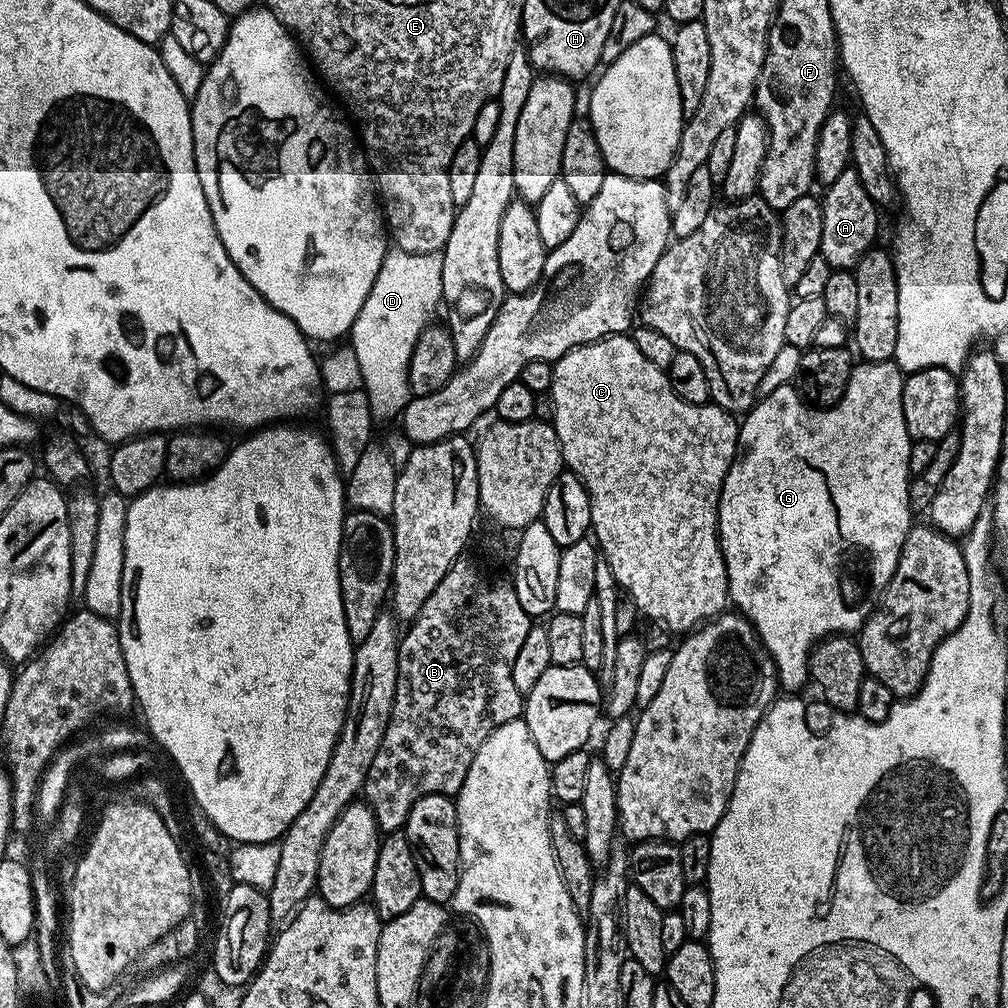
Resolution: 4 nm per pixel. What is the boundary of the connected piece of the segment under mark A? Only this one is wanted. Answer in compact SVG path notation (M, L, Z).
M851 166L842 170L842 174L838 174L838 178L834 178L834 182L823 191L822 242L818 255L833 270L855 269L856 263L877 243L876 231L880 228L881 213L862 187L862 178L858 178L856 169Z

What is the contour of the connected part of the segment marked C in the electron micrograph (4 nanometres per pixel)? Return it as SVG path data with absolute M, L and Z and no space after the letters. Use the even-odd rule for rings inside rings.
M628 334L609 336L602 340L595 340L593 344L578 346L567 352L561 360L555 361L552 369L554 378L551 393L557 406L554 427L560 443L560 452L564 456L567 471L573 472L586 486L592 507L591 531L594 533L594 540L602 553L602 558L610 566L610 570L614 570L617 585L636 603L636 611L641 617L666 622L666 626L670 626L674 634L687 634L699 628L701 624L713 620L730 604L726 562L720 549L720 537L716 530L716 523L718 522L720 491L732 465L732 460L736 456L736 441L740 439L737 417L711 402L706 404L682 402L682 398L678 398L678 394L674 394L670 386L667 371L654 366L650 358L645 358L642 350L634 346L631 335Z

